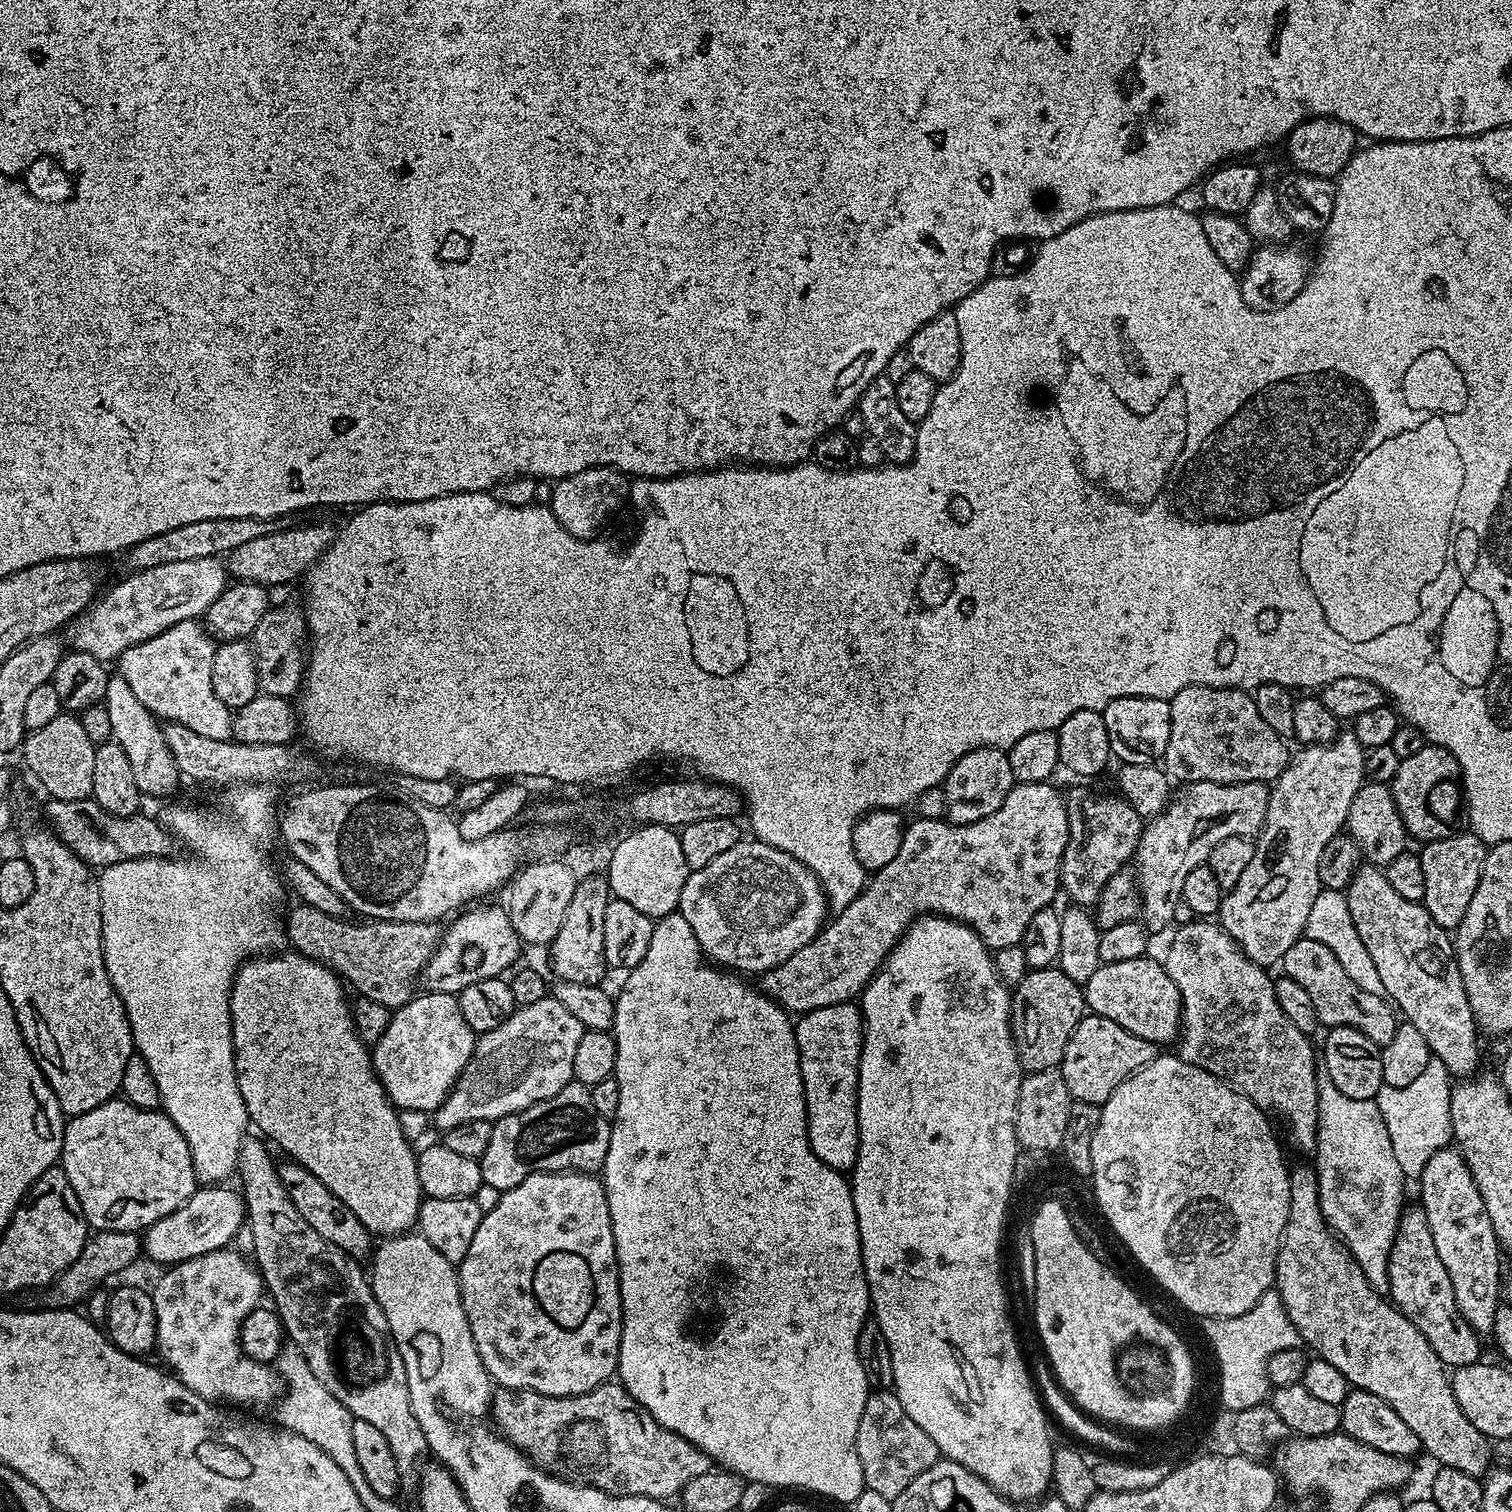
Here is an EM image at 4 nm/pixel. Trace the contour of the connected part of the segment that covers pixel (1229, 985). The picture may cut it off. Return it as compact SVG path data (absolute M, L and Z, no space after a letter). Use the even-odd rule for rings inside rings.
M1194 918L1189 924L1179 925L1175 929L1177 932L1173 934L1172 941L1168 944L1168 953L1162 956L1162 963L1166 974L1170 974L1170 978L1174 978L1174 986L1178 986L1178 994L1182 998L1182 1014L1180 1015L1180 1035L1178 1037L1178 1055L1180 1059L1190 1062L1194 1066L1198 1066L1201 1072L1209 1077L1225 1080L1227 1084L1234 1090L1238 1090L1242 1094L1246 1094L1246 1098L1250 1098L1250 1102L1254 1102L1262 1111L1269 1114L1284 1116L1284 1120L1288 1123L1288 1136L1301 1148L1302 1151L1311 1153L1316 1146L1316 1127L1318 1126L1318 1054L1312 1050L1309 1033L1298 1030L1298 1026L1294 1026L1294 1022L1290 1022L1290 1018L1286 1018L1286 1014L1282 1014L1282 1006L1278 1006L1278 998L1274 994L1274 980L1270 975L1267 976L1265 969L1254 963L1250 958L1246 958L1239 946L1234 942L1234 938L1230 938L1230 934L1226 934L1226 930L1221 928L1219 923L1213 922L1208 918Z

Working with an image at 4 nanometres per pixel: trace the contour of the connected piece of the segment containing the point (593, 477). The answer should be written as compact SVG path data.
M587 468L578 474L555 481L551 485L550 507L562 530L579 540L595 540L608 524L608 519L626 504L630 484L625 473L616 468Z

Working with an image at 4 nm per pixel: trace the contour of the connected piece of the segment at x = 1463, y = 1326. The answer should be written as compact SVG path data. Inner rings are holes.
M1412 1202L1400 1213L1400 1225L1388 1255L1388 1291L1391 1303L1399 1308L1400 1313L1434 1346L1434 1354L1449 1369L1464 1368L1468 1364L1475 1364L1481 1359L1481 1337L1462 1318L1458 1310L1458 1302L1454 1302L1454 1286L1450 1286L1450 1274L1446 1274L1446 1266L1442 1266L1442 1258L1438 1258L1438 1249L1434 1246L1434 1237L1430 1234L1430 1222L1426 1222L1426 1214L1419 1203Z

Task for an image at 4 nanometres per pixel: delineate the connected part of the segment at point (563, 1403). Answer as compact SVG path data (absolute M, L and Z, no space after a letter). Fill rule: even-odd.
M619 1382L600 1384L594 1390L577 1396L547 1396L525 1388L500 1388L492 1393L490 1420L496 1431L537 1468L543 1468L561 1480L586 1484L612 1496L645 1496L651 1500L667 1501L679 1494L686 1482L710 1470L706 1453L686 1438L666 1430L666 1426L644 1411Z

